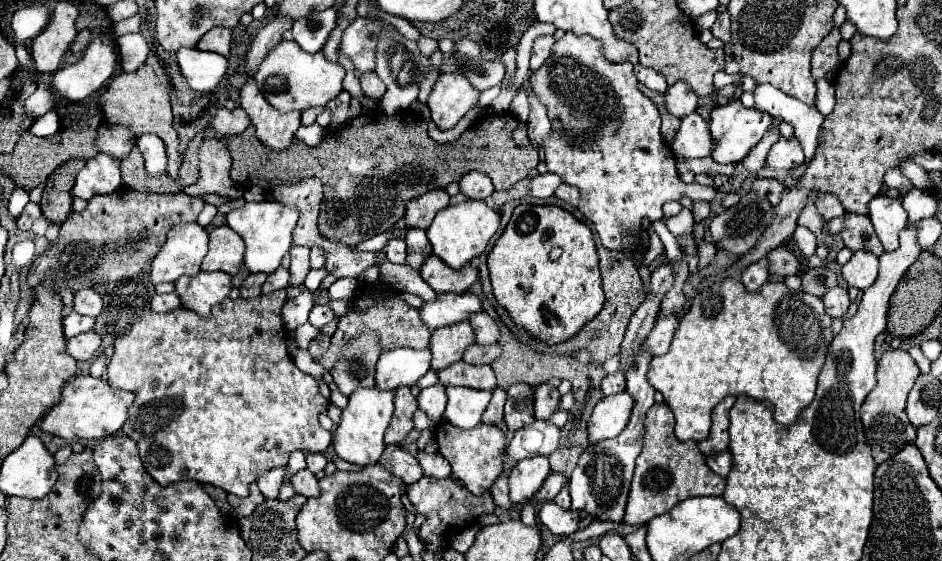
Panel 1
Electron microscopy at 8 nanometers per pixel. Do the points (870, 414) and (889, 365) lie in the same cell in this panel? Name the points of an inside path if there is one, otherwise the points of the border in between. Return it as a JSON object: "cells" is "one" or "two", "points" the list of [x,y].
{"cells":"one","points":[[884,390]]}

